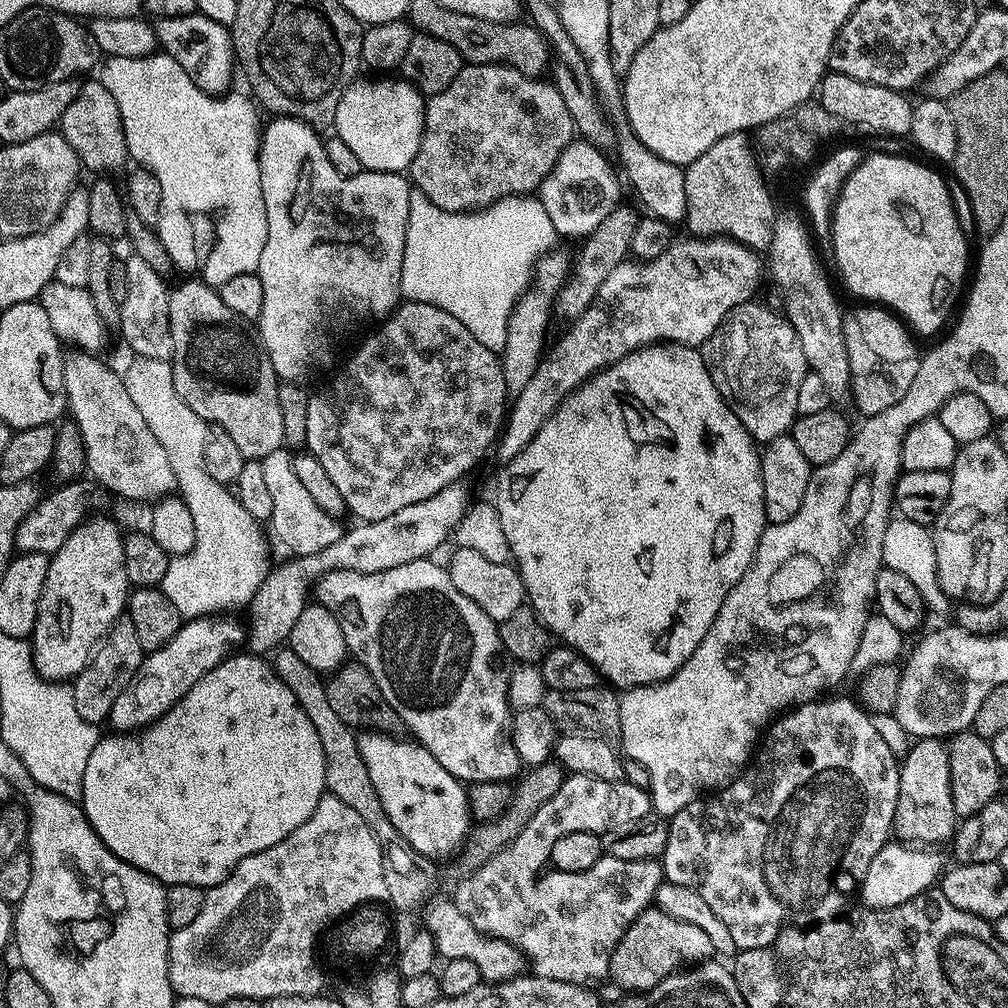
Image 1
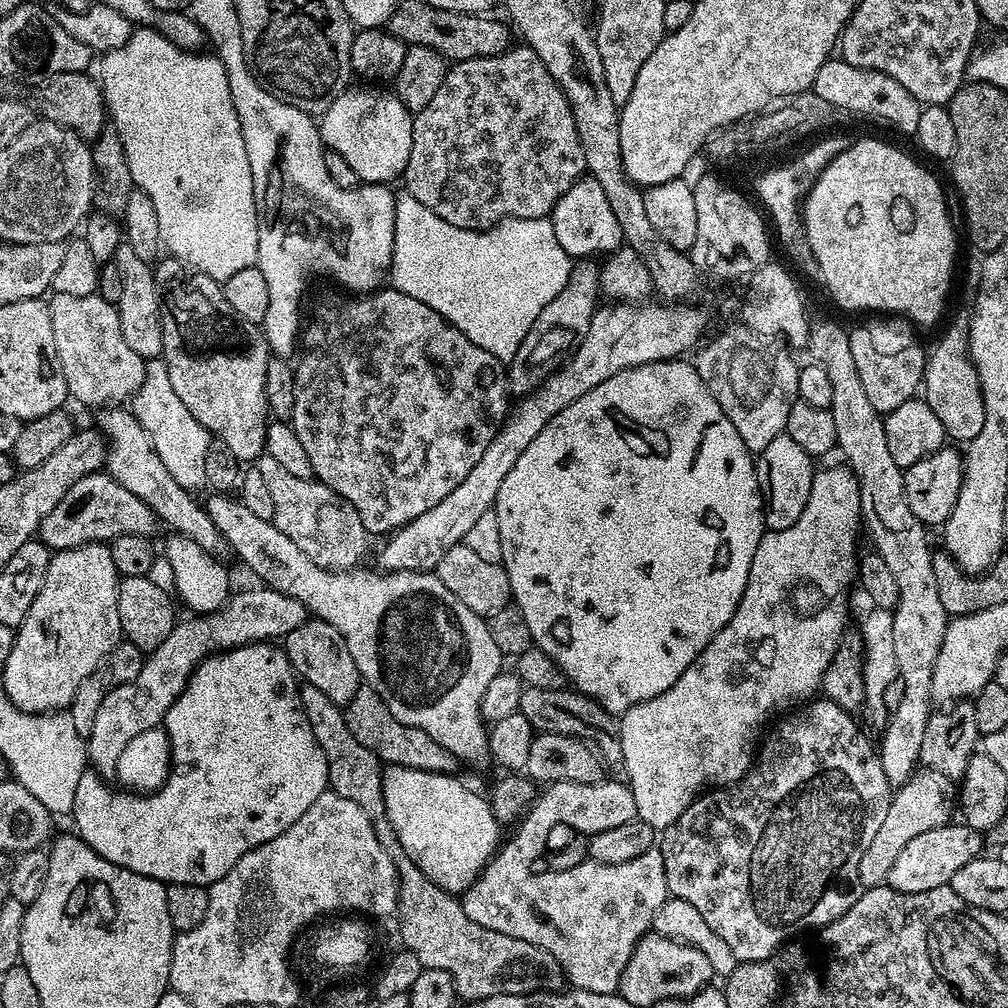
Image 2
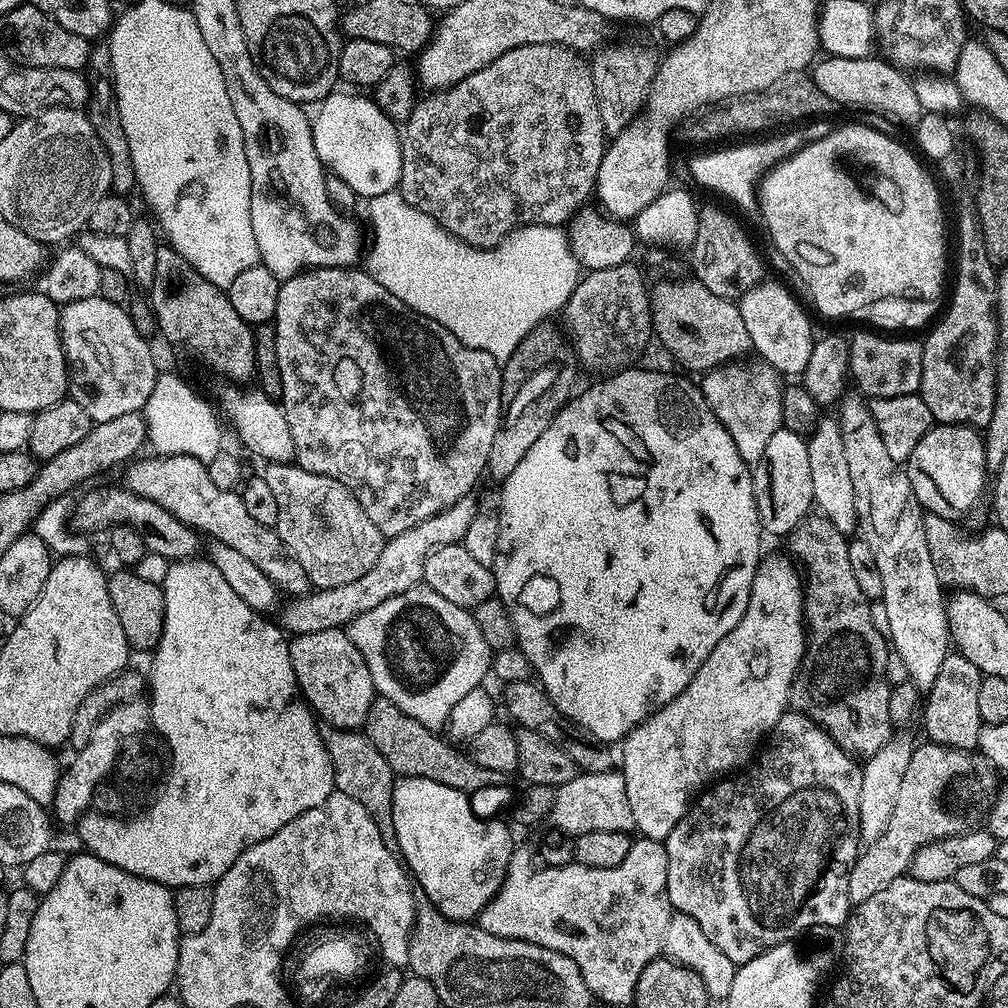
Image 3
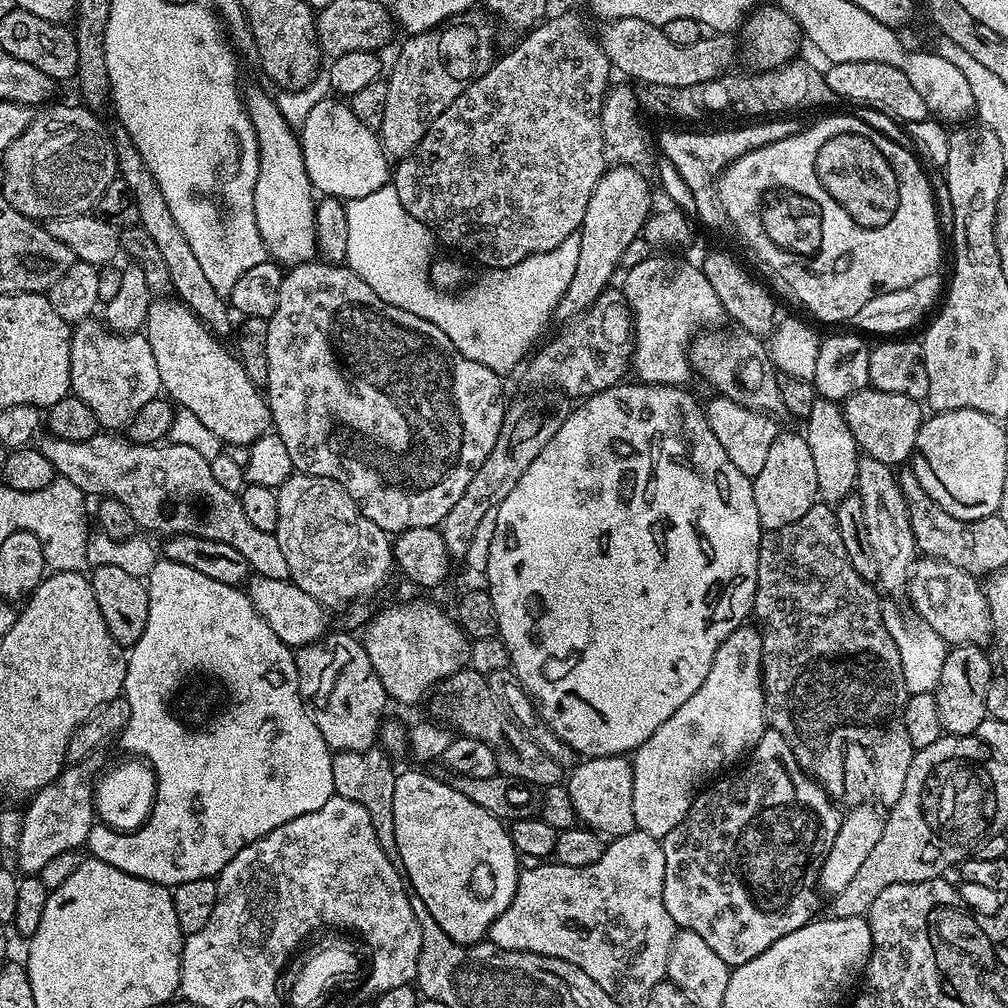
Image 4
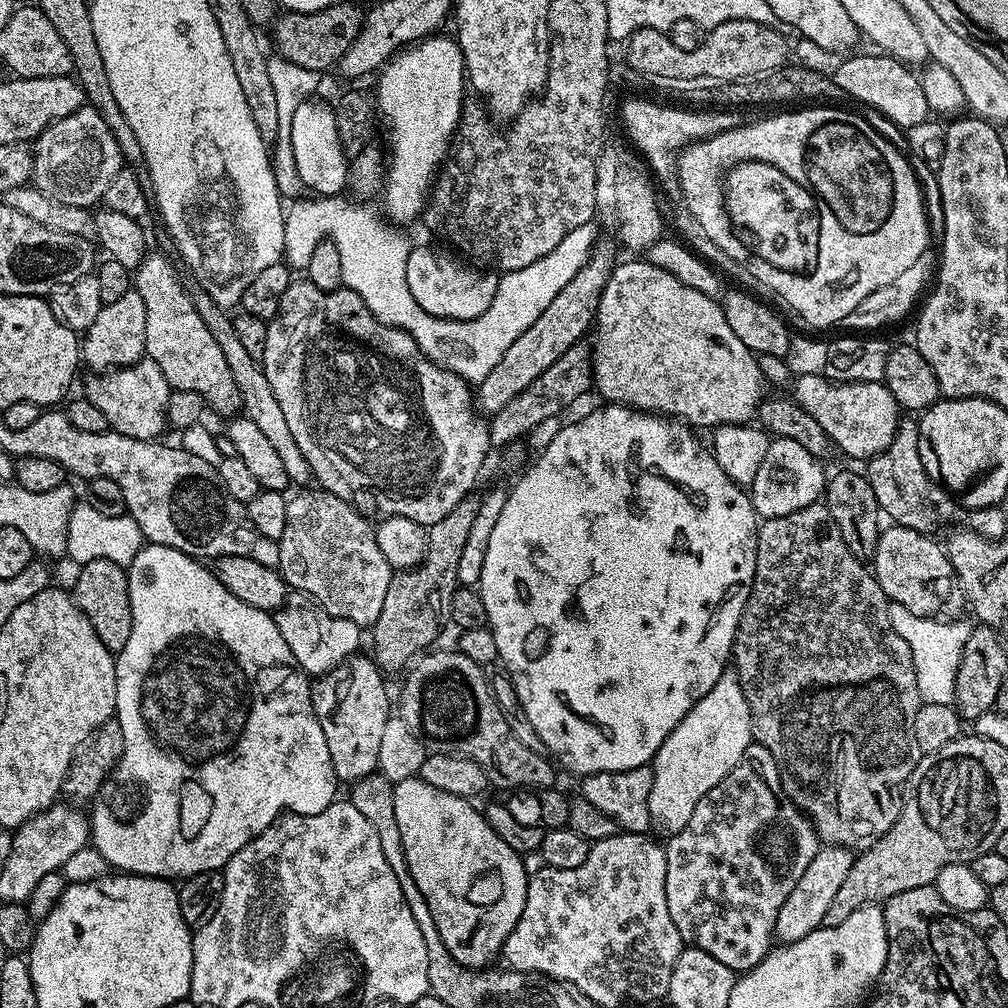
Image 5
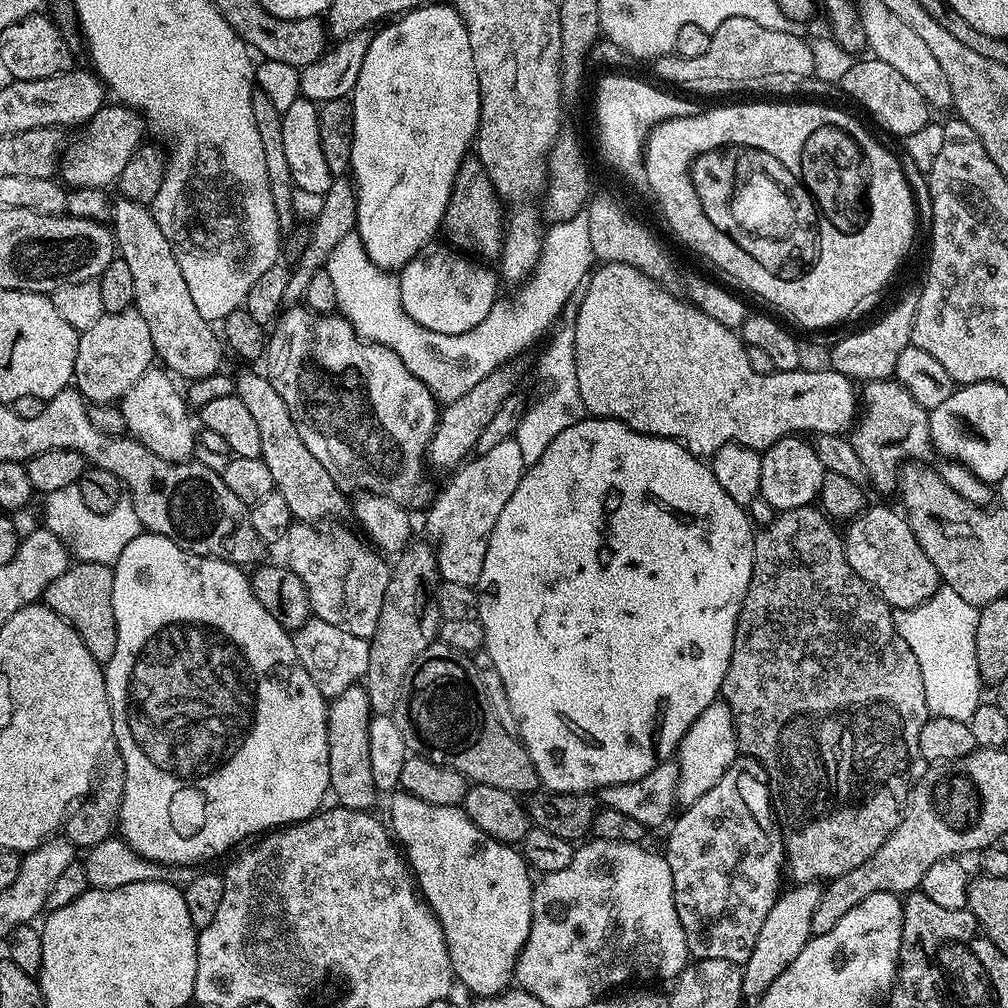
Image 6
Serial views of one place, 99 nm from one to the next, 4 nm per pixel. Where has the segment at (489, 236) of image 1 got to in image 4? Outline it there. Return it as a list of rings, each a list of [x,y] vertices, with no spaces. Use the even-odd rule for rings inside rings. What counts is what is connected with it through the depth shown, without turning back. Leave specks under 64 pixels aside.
[[[385,186],[373,192],[363,193],[357,196],[355,200],[347,201],[346,230],[348,231],[346,234],[347,267],[352,268],[354,274],[358,274],[358,278],[362,278],[362,282],[366,282],[366,286],[370,286],[370,290],[374,290],[374,294],[378,294],[378,298],[382,298],[382,302],[390,302],[390,306],[398,306],[398,310],[410,310],[410,314],[418,314],[418,318],[426,318],[426,322],[434,322],[434,326],[438,326],[438,330],[442,330],[442,334],[446,334],[446,338],[450,338],[450,342],[454,342],[454,346],[463,356],[474,358],[474,362],[482,362],[482,366],[490,366],[490,370],[501,374],[507,374],[519,362],[520,358],[527,352],[528,347],[539,336],[548,319],[550,321],[553,319],[562,294],[566,294],[566,286],[570,286],[570,278],[574,278],[574,266],[578,263],[578,246],[580,245],[579,235],[571,236],[570,238],[566,238],[566,242],[558,242],[558,246],[554,246],[552,250],[527,256],[525,260],[509,268],[494,268],[485,271],[483,273],[485,276],[478,277],[472,285],[469,283],[467,286],[451,292],[441,290],[433,285],[430,279],[430,265],[434,259],[434,253],[432,253],[434,237],[426,225],[418,222],[418,218],[406,214],[406,206],[402,206],[402,202],[398,202],[398,190],[395,186]]]

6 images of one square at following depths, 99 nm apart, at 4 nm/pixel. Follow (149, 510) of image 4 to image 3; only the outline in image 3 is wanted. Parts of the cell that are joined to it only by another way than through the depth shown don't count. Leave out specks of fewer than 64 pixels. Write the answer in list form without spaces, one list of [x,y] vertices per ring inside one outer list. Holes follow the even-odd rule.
[[[187,454],[161,456],[149,455],[149,460],[136,458],[123,469],[123,487],[138,496],[150,498],[174,514],[183,524],[195,528],[201,534],[207,534],[213,540],[226,542],[226,546],[240,551],[249,562],[254,562],[270,582],[281,593],[289,597],[303,596],[310,585],[302,566],[288,553],[288,547],[281,542],[275,530],[262,526],[262,522],[254,522],[254,517],[242,506],[239,491],[218,490],[214,482],[210,482],[208,465],[198,458]]]

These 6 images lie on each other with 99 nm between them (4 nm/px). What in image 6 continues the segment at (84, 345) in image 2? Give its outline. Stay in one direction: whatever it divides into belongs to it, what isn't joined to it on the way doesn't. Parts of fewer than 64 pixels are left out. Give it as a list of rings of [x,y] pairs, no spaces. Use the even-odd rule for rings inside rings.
[[[153,366],[148,369],[146,374],[142,374],[142,378],[138,378],[138,382],[134,382],[134,386],[130,386],[130,390],[126,390],[124,397],[118,401],[118,407],[124,415],[124,425],[127,431],[138,443],[146,446],[146,450],[158,454],[158,458],[166,458],[166,462],[183,464],[193,459],[198,447],[198,428],[196,432],[195,426],[192,425],[193,413],[190,411],[187,399],[182,395],[181,389],[180,392],[176,389],[175,382],[177,383],[167,371]]]

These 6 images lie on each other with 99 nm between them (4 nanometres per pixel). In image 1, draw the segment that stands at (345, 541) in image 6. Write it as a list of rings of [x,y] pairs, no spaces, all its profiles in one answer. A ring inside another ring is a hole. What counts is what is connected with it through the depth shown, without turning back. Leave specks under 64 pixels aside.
[[[283,447],[261,460],[260,465],[266,478],[266,487],[270,490],[270,498],[274,502],[270,527],[273,534],[289,548],[292,556],[318,554],[320,550],[326,550],[326,546],[338,542],[342,533],[341,521],[318,506],[314,498],[310,498],[306,486],[302,486],[302,481],[294,474],[292,456]]]

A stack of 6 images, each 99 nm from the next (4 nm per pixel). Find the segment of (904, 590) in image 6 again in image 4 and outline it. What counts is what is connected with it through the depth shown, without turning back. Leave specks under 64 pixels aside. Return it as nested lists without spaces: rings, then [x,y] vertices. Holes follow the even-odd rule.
[[[920,558],[911,580],[908,581],[907,599],[912,599],[916,612],[934,634],[944,639],[949,646],[957,644],[987,645],[993,639],[992,615],[988,605],[987,591],[972,573],[962,570],[945,560]]]

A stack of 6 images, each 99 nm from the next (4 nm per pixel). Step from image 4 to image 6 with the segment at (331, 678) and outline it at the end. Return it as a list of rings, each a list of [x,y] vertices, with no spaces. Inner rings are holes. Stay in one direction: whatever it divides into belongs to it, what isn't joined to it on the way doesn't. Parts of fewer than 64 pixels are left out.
[[[363,686],[346,690],[328,706],[328,757],[330,758],[331,795],[341,808],[367,812],[375,809],[378,793],[370,771],[370,726],[373,718],[368,692]]]

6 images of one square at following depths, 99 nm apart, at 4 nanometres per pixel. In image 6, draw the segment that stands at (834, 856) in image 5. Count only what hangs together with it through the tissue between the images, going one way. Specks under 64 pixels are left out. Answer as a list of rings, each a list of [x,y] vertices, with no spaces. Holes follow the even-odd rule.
[[[819,883],[796,884],[793,889],[781,891],[779,898],[770,906],[770,914],[766,914],[766,923],[758,934],[758,942],[754,942],[754,950],[750,958],[742,965],[744,981],[742,990],[745,997],[759,998],[764,991],[772,985],[774,978],[802,954],[802,950],[812,939],[812,919],[814,910],[818,910],[820,893],[822,891]]]

